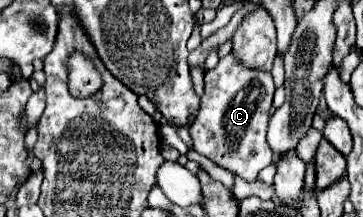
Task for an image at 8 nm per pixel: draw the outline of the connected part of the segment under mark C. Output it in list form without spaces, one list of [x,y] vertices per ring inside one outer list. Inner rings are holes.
[[[230,53],[218,61],[214,69],[204,73],[204,95],[196,121],[190,125],[194,151],[206,155],[216,165],[234,175],[254,181],[258,173],[274,161],[274,153],[266,143],[268,111],[272,107],[274,81],[266,71],[250,69]]]

